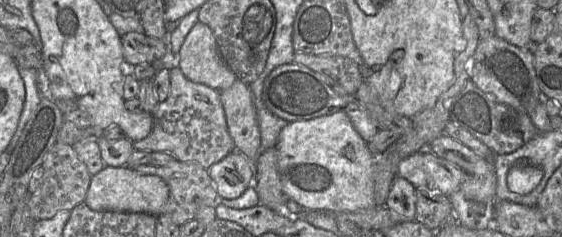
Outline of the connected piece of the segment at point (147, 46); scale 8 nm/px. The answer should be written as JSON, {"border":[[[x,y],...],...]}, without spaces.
{"border":[[[138,32],[124,34],[121,36],[124,60],[133,65],[160,60],[172,50],[170,33],[166,32],[163,39],[149,37]]]}

